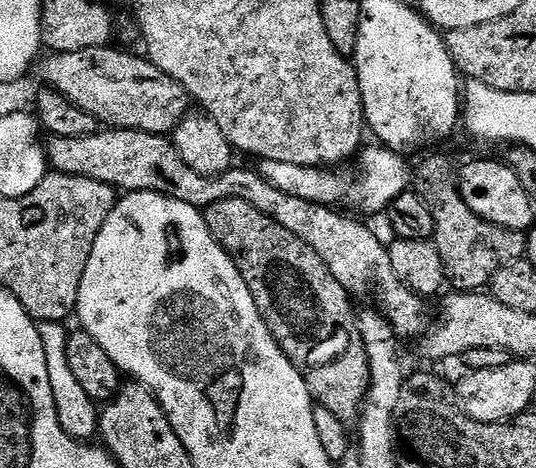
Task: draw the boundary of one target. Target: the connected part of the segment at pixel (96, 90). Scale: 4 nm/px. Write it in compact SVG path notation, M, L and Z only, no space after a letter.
M93 47L63 55L50 53L47 54L46 60L43 58L37 64L36 72L38 71L39 77L46 82L45 86L57 91L71 107L83 111L85 115L107 128L169 136L188 114L186 90L176 81L172 81L172 77L164 74L156 64L151 63L149 58L141 54L129 55L126 51L117 51L116 47Z

